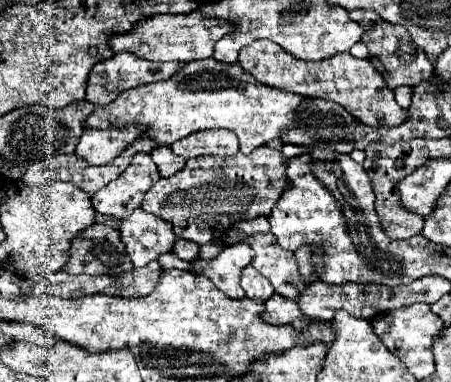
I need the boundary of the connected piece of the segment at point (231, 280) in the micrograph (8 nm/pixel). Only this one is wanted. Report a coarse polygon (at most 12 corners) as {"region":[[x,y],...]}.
{"region":[[245,242],[227,246],[213,260],[195,260],[229,298],[243,298],[241,272],[253,260]]}

